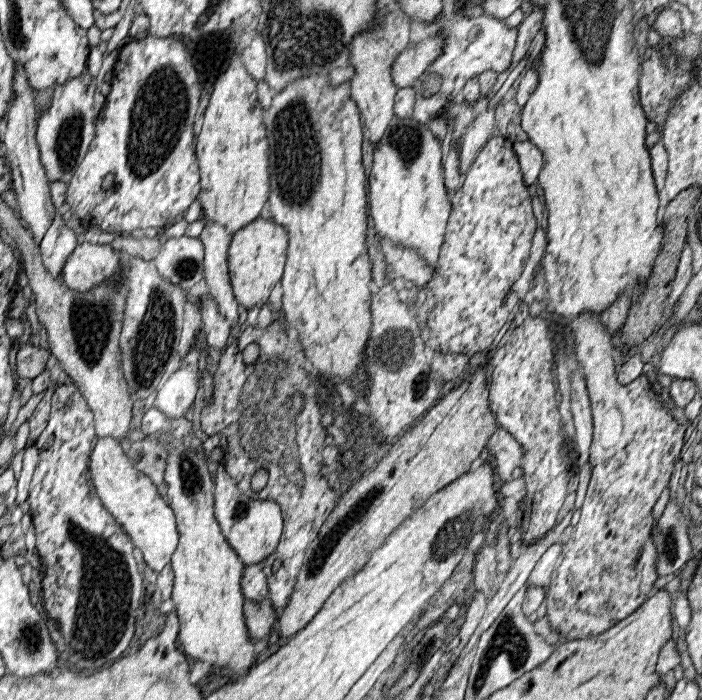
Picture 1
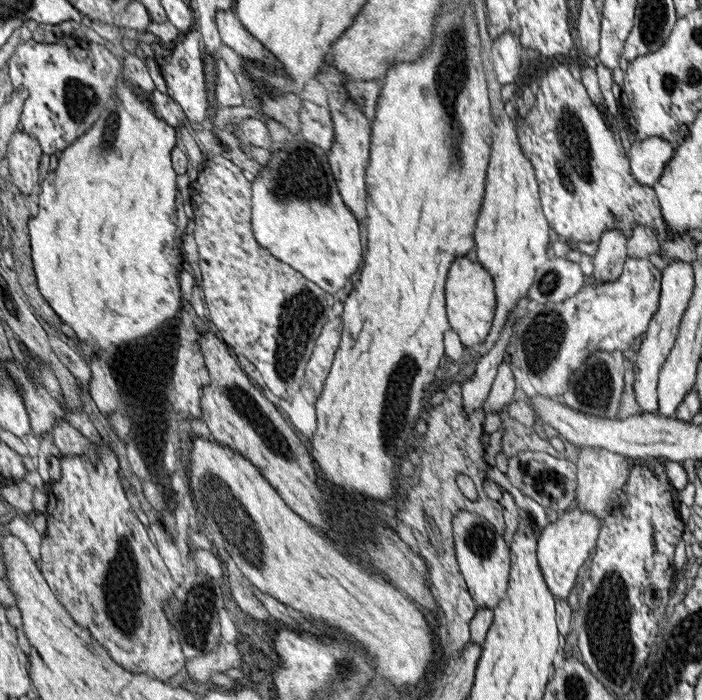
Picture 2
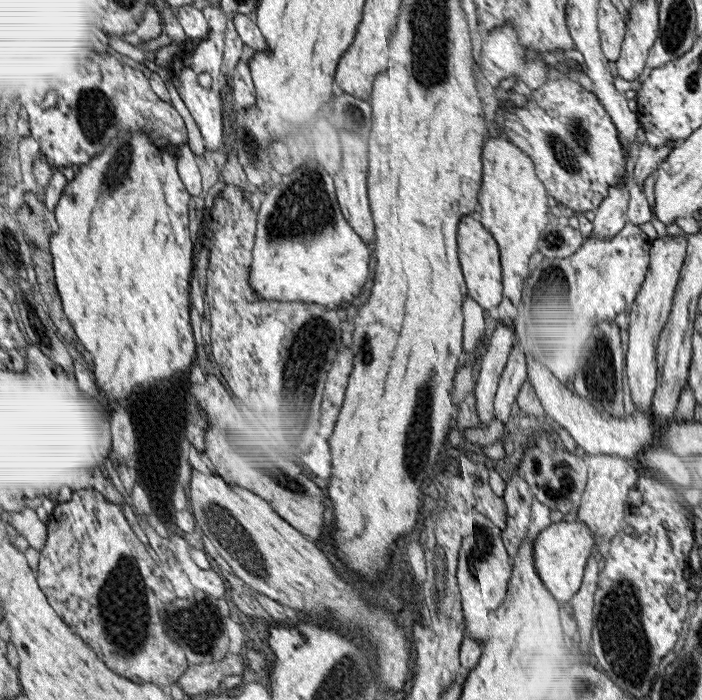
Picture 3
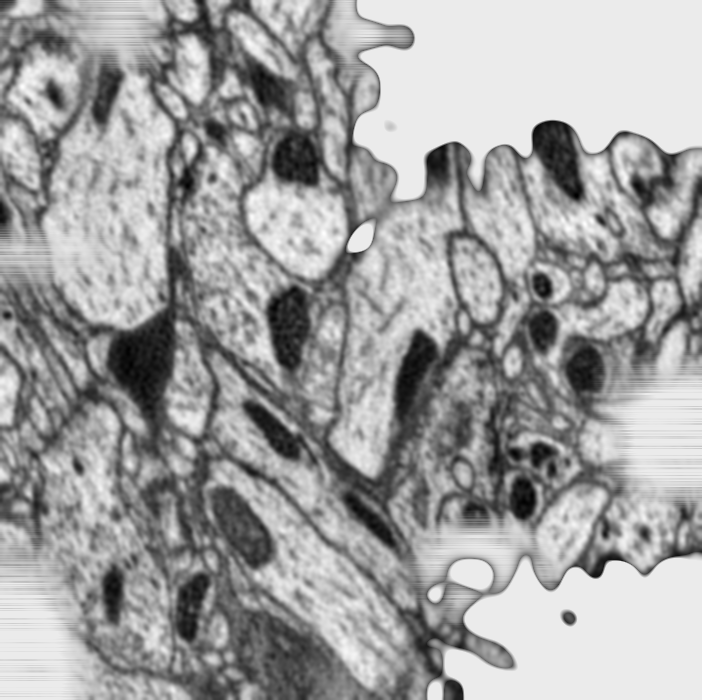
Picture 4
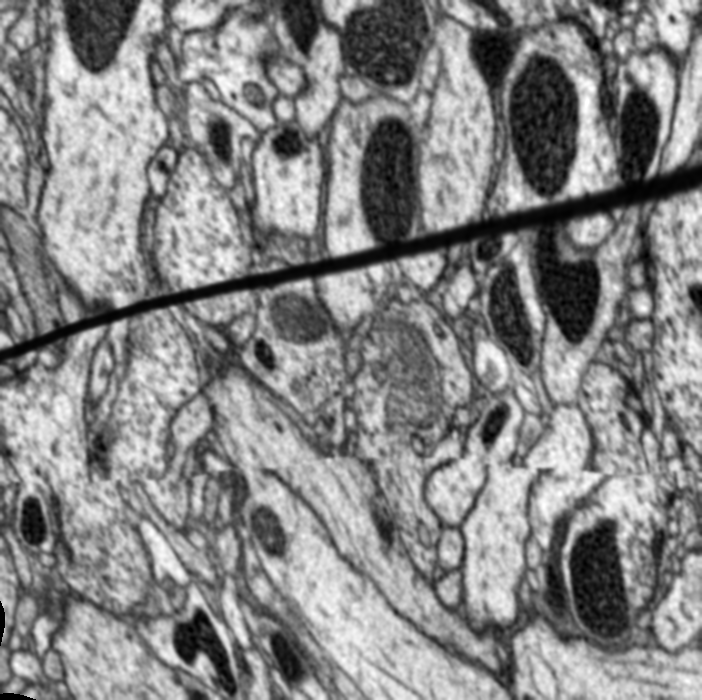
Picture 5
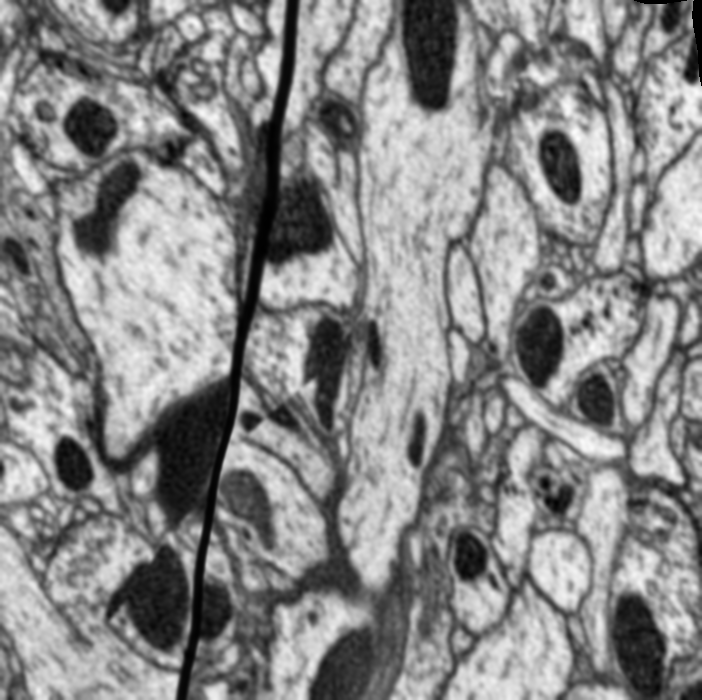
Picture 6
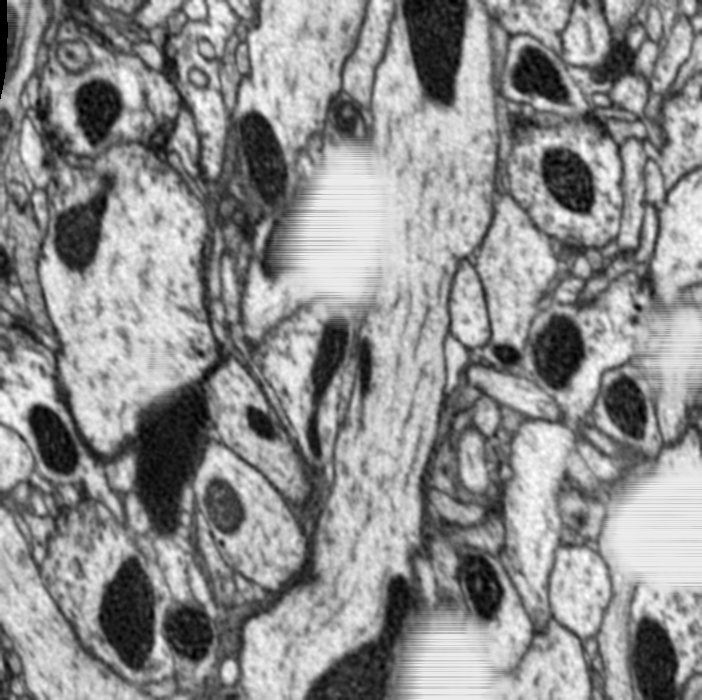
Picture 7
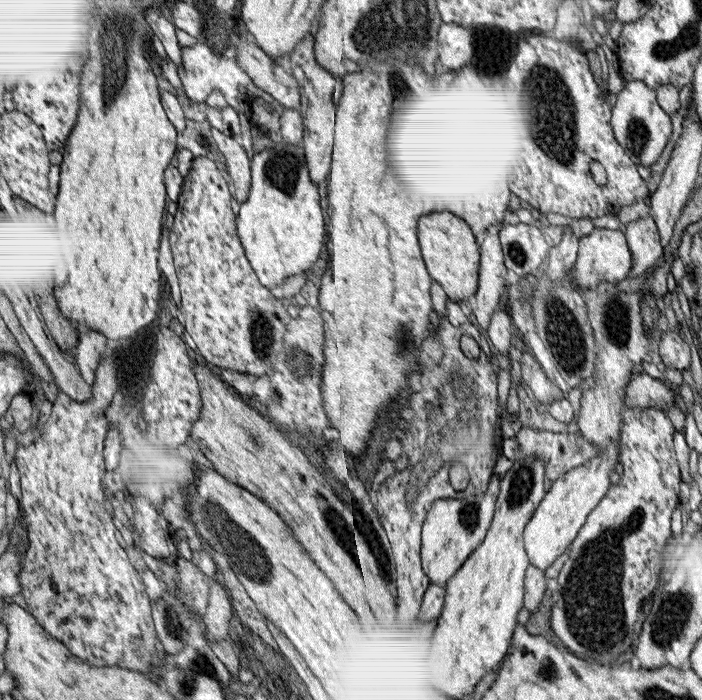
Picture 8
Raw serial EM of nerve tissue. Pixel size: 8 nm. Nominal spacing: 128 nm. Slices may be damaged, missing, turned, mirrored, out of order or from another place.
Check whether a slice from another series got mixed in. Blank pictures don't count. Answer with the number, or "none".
none

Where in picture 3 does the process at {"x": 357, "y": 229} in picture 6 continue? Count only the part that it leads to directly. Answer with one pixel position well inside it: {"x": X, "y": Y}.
{"x": 351, "y": 183}

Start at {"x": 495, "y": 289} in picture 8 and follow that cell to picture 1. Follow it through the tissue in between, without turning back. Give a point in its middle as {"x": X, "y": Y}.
{"x": 214, "y": 237}

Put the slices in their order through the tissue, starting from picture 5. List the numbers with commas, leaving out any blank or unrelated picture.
5, 1, 8, 4, 2, 3, 6, 7

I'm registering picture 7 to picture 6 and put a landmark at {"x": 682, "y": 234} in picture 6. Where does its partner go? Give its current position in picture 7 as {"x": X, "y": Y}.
{"x": 690, "y": 231}

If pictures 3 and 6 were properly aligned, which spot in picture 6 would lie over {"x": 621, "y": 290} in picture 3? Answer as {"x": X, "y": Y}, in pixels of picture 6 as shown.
{"x": 609, "y": 333}

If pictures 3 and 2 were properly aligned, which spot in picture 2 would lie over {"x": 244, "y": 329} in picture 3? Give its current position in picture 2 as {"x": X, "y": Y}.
{"x": 250, "y": 289}

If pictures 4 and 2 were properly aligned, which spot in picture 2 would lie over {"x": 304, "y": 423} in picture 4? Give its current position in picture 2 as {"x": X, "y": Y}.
{"x": 286, "y": 413}

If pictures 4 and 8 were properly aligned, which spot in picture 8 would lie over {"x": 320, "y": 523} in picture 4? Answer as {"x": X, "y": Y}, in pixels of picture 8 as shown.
{"x": 313, "y": 549}

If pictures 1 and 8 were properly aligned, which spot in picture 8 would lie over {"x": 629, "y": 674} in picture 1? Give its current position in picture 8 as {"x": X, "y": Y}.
{"x": 49, "y": 692}

